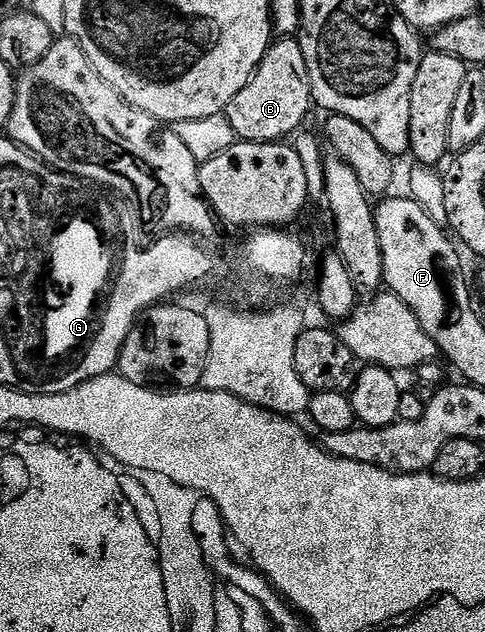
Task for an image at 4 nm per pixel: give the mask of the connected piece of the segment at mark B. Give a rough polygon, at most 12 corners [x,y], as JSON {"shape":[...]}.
{"shape":[[276,39],[226,115],[280,143],[314,109],[299,40]]}

